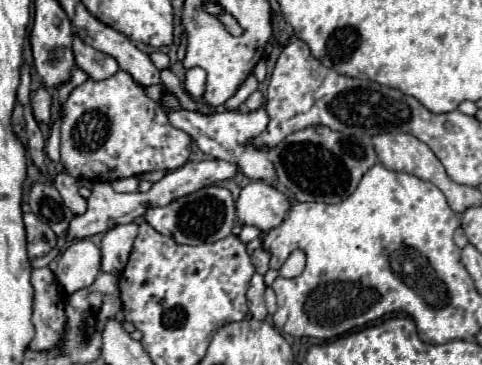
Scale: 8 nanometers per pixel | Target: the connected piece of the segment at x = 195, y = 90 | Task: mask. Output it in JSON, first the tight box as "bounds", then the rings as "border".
{"bounds":[184,67,206,99],"border":[[[194,67],[186,73],[186,81],[184,81],[186,91],[194,97],[194,99],[202,99],[204,89],[206,89],[206,73],[200,67]]]}

